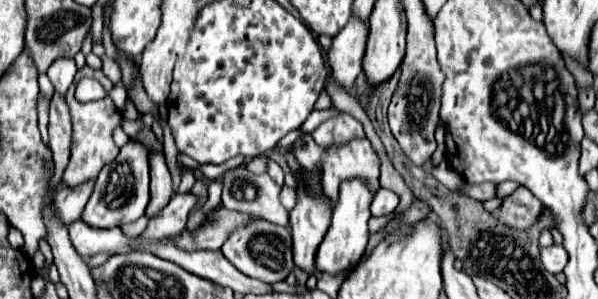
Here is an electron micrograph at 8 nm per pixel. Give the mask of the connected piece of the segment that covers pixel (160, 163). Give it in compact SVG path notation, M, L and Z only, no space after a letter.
M149 152L149 164L151 164L151 202L145 210L145 216L155 218L173 198L173 182L165 158L161 154Z

